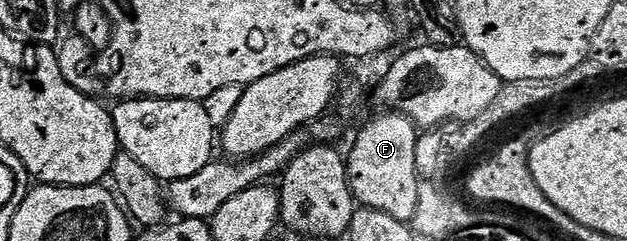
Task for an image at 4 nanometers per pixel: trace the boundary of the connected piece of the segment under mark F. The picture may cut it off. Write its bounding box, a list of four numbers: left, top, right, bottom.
[346,116,421,222]

